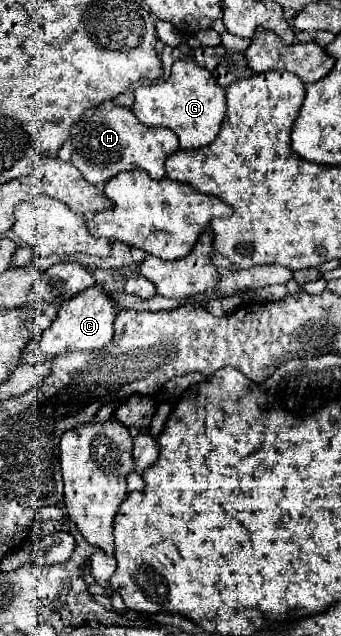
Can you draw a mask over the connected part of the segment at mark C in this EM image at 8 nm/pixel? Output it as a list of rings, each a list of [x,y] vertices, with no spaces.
[[[100,284],[86,288],[86,292],[78,292],[78,296],[74,296],[60,308],[58,318],[52,322],[50,328],[42,332],[42,338],[38,340],[38,352],[44,358],[52,360],[58,354],[72,352],[72,350],[104,348],[114,336],[116,314],[118,314],[118,306],[114,304],[114,298],[110,296],[110,292],[106,292]]]

